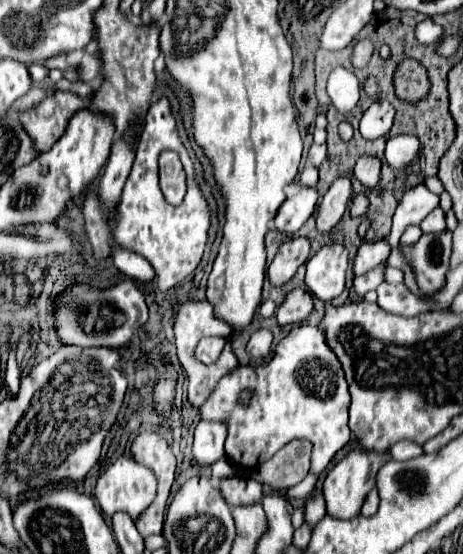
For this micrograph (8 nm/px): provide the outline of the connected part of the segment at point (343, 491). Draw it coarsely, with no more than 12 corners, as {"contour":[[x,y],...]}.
{"contour":[[351,450],[323,482],[327,514],[355,518],[389,452]]}

